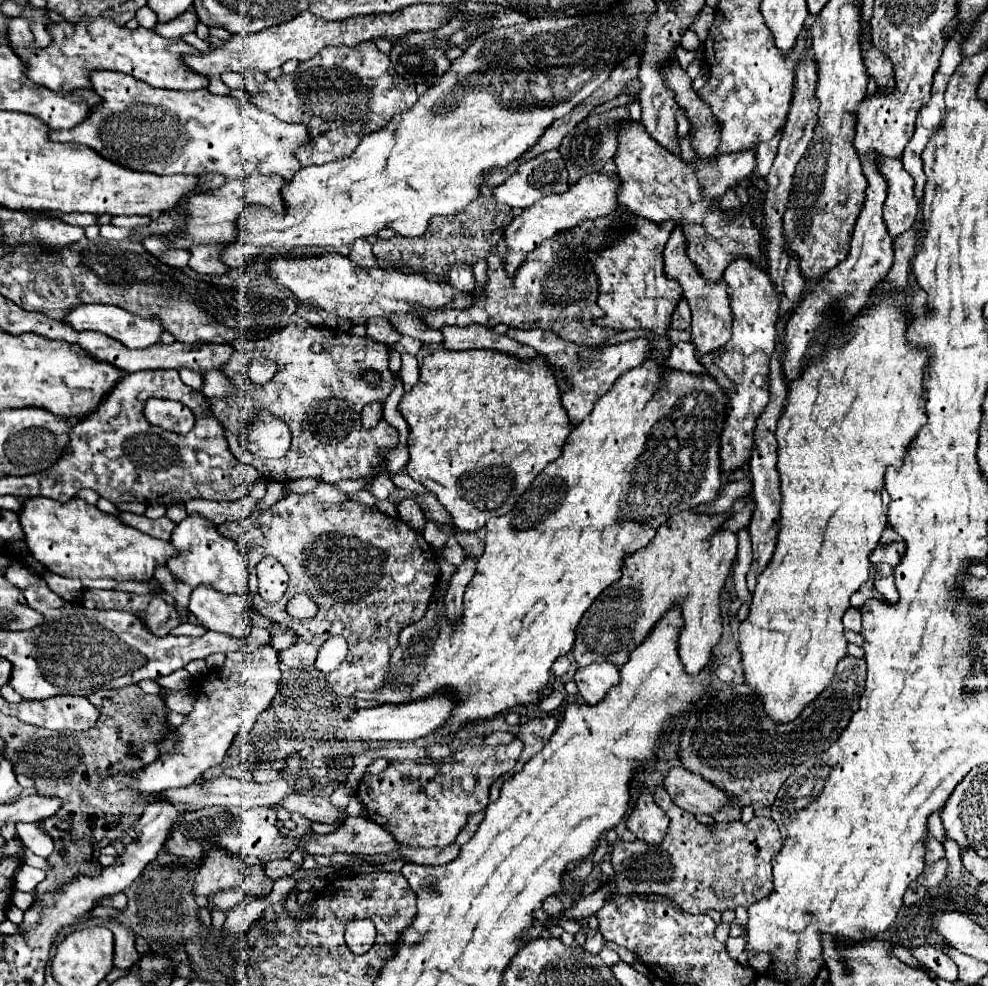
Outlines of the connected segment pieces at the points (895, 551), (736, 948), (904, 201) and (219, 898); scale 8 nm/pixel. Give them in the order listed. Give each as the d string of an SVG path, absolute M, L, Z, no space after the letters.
M885 529L882 533L882 539L878 543L878 547L872 551L870 561L872 563L890 563L892 567L900 561L900 557L904 555L904 541L896 535L893 529Z
M730 937L730 939L726 941L726 949L728 949L728 953L730 953L734 959L738 959L738 955L744 953L744 943L746 943L744 937Z
M876 157L876 169L888 177L888 197L884 201L884 221L888 233L898 237L918 219L918 199L914 197L914 179L900 159Z
M220 891L212 897L212 901L216 903L218 909L222 911L232 911L234 907L238 907L244 901L244 895L236 893L236 891Z

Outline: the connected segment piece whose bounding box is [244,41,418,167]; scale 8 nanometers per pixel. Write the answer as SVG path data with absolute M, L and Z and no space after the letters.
M374 41L356 47L322 49L316 57L300 63L292 75L270 79L266 73L246 71L246 89L250 103L262 111L276 113L286 123L302 123L308 127L310 141L296 151L302 167L322 165L350 155L364 133L382 129L392 115L406 111L418 101L414 83L404 81L392 69L392 61Z

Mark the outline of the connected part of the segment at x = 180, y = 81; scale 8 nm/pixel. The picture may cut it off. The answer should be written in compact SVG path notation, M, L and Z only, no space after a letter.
M24 17L8 19L6 39L10 47L22 57L26 77L36 85L48 87L52 91L72 91L88 87L88 73L94 69L120 71L144 81L152 87L164 89L202 89L208 87L208 77L196 75L194 71L182 65L184 53L198 53L194 47L188 47L182 39L164 39L154 33L154 29L138 27L130 31L128 27L118 27L114 21L104 17L84 17L84 21L68 23L60 21L48 23L48 33L52 43L48 47L36 47L34 33L30 29L30 21Z

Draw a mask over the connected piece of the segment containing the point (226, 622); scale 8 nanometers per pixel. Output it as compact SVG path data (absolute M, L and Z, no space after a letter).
M198 585L192 589L188 609L210 631L228 633L240 639L252 629L250 607L240 595L224 595L216 593L216 589L208 589L208 585Z

